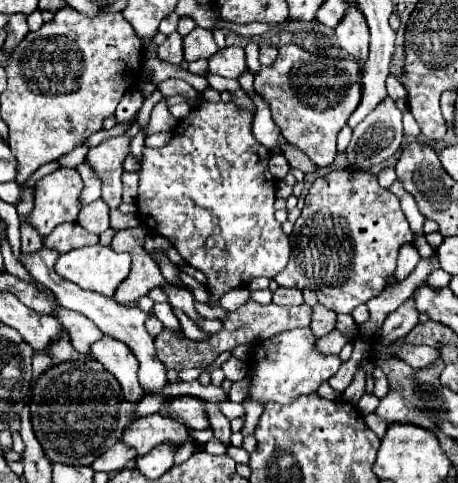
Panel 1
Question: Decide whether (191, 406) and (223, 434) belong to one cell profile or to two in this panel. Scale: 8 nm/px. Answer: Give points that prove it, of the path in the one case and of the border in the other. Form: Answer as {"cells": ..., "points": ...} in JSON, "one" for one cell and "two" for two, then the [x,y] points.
{"cells":"two","points":[[208,402],[208,404],[205,405],[205,407],[206,410],[208,410],[208,416],[211,422],[210,428]]}

